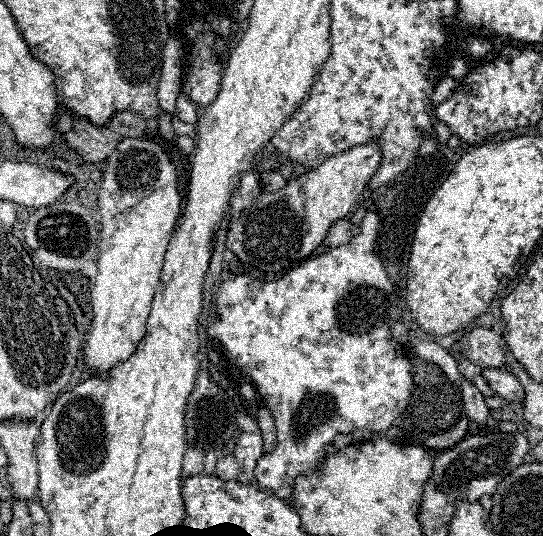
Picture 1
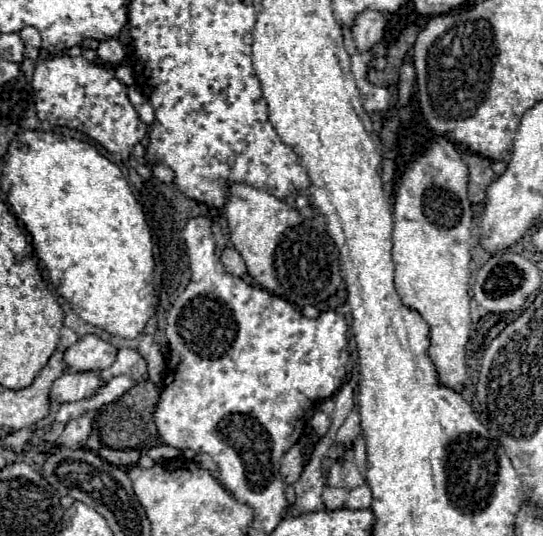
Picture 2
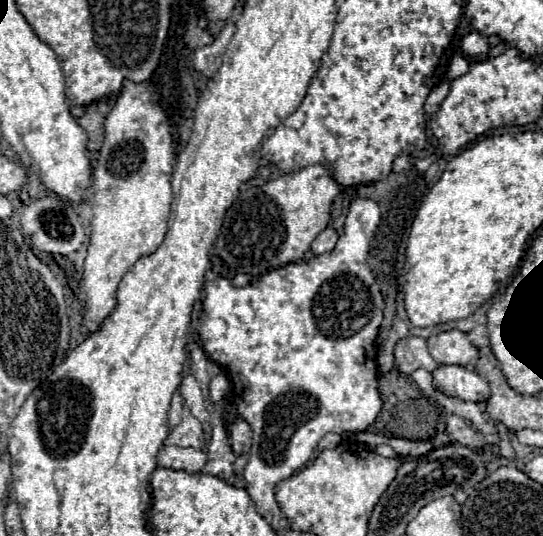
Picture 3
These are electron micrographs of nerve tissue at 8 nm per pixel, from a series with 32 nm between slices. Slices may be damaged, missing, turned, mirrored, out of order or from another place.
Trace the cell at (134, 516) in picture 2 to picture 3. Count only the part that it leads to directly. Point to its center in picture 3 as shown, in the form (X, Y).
(441, 475)

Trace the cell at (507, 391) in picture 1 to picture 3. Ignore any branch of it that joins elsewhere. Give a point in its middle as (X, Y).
(465, 383)

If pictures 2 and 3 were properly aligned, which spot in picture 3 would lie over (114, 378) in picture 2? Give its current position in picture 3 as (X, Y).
(428, 370)

